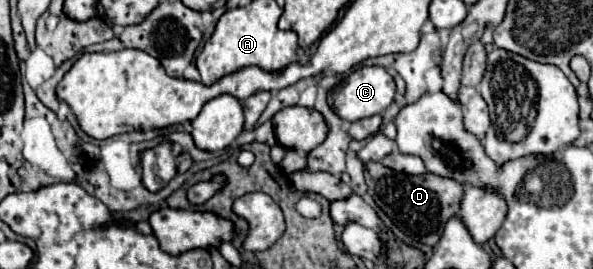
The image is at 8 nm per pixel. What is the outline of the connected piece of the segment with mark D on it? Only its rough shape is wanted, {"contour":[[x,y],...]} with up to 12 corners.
{"contour":[[365,164],[369,194],[413,240],[435,246],[463,186]]}

